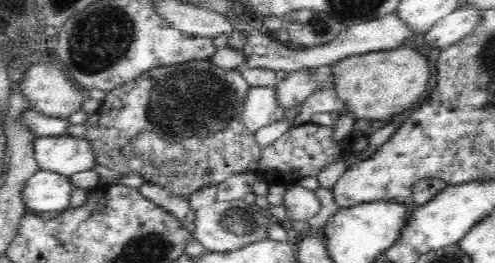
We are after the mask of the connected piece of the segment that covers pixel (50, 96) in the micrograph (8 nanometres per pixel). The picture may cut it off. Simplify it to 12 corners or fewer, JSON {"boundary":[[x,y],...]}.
{"boundary":[[47,62],[33,64],[21,89],[31,109],[68,119],[81,88]]}

